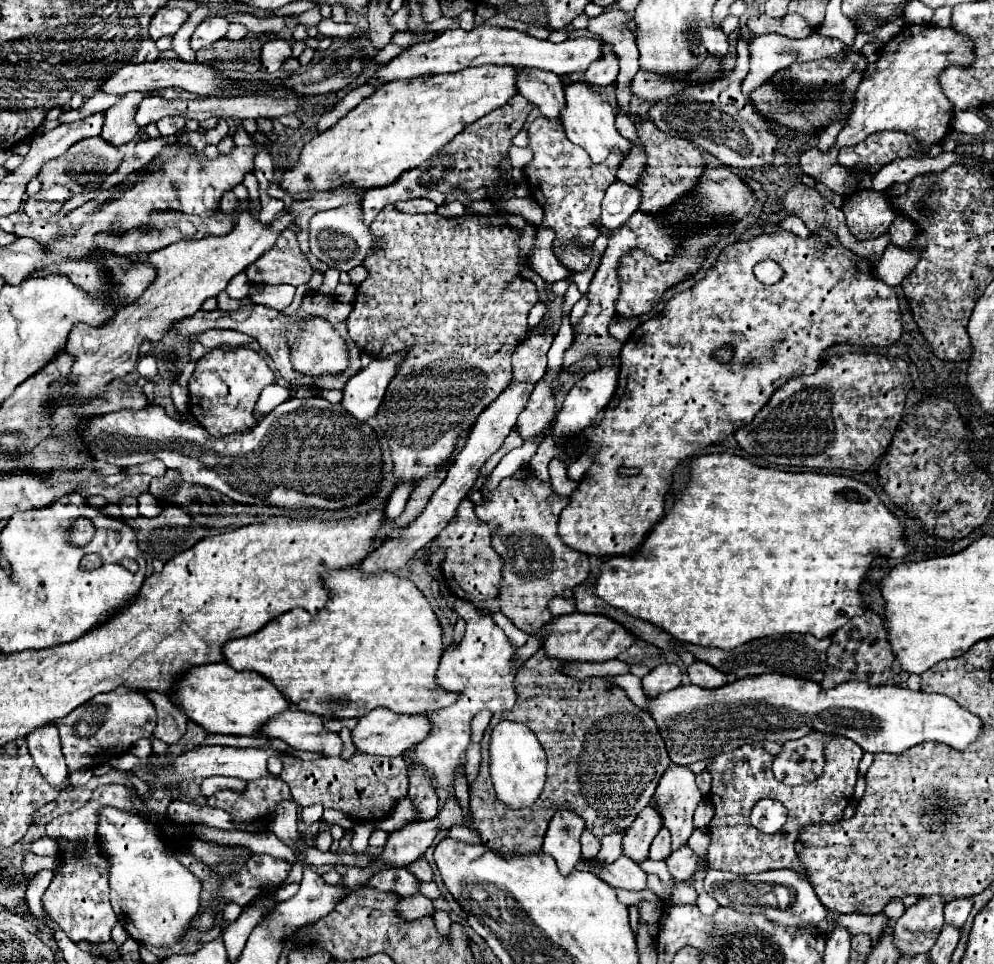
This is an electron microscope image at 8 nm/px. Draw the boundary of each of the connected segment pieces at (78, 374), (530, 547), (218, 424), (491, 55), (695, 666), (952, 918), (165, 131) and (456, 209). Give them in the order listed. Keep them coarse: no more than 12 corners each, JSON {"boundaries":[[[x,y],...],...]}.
{"boundaries":[[[249,213],[223,237],[147,257],[151,287],[107,327],[75,327],[73,393],[99,393],[195,315],[279,229]],[[529,467],[475,507],[503,559],[499,607],[533,633],[573,599],[589,557],[561,497]],[[249,347],[215,349],[189,379],[189,413],[213,437],[251,431],[275,383]],[[475,25],[413,45],[377,73],[393,79],[493,63],[585,71],[601,41],[535,39]],[[703,661],[687,667],[691,683],[703,689],[717,689],[727,675]],[[971,897],[947,903],[945,921],[963,927],[973,909]],[[165,117],[157,123],[163,137],[185,127],[183,117]],[[459,201],[438,206],[436,213],[447,218],[465,213],[465,206]]]}

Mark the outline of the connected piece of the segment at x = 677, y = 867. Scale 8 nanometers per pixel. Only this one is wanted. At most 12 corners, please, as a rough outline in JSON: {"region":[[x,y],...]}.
{"region":[[689,845],[669,855],[667,867],[673,879],[687,881],[707,859]]}

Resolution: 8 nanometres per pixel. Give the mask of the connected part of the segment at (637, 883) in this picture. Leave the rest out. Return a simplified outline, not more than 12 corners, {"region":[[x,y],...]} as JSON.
{"region":[[627,855],[595,875],[615,889],[645,889],[647,873]]}

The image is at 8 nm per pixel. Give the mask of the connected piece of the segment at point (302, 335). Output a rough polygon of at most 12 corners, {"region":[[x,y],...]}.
{"region":[[323,317],[285,329],[293,369],[341,375],[347,343]]}

